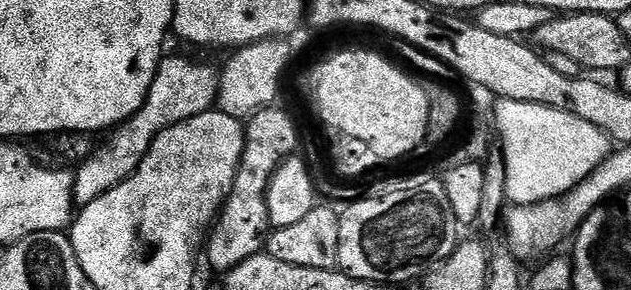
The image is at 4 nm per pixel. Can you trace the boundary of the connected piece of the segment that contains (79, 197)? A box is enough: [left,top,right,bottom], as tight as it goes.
[74,56,219,207]

